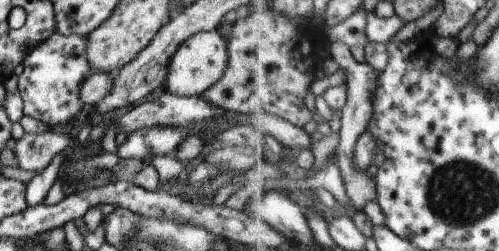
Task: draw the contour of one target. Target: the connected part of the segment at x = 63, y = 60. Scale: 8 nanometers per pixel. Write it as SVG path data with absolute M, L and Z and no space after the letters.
M56 29L44 40L32 46L22 58L22 73L17 78L17 93L21 97L23 115L38 119L51 128L74 119L83 108L79 98L80 84L92 73L85 56L86 37L72 32L63 36Z

